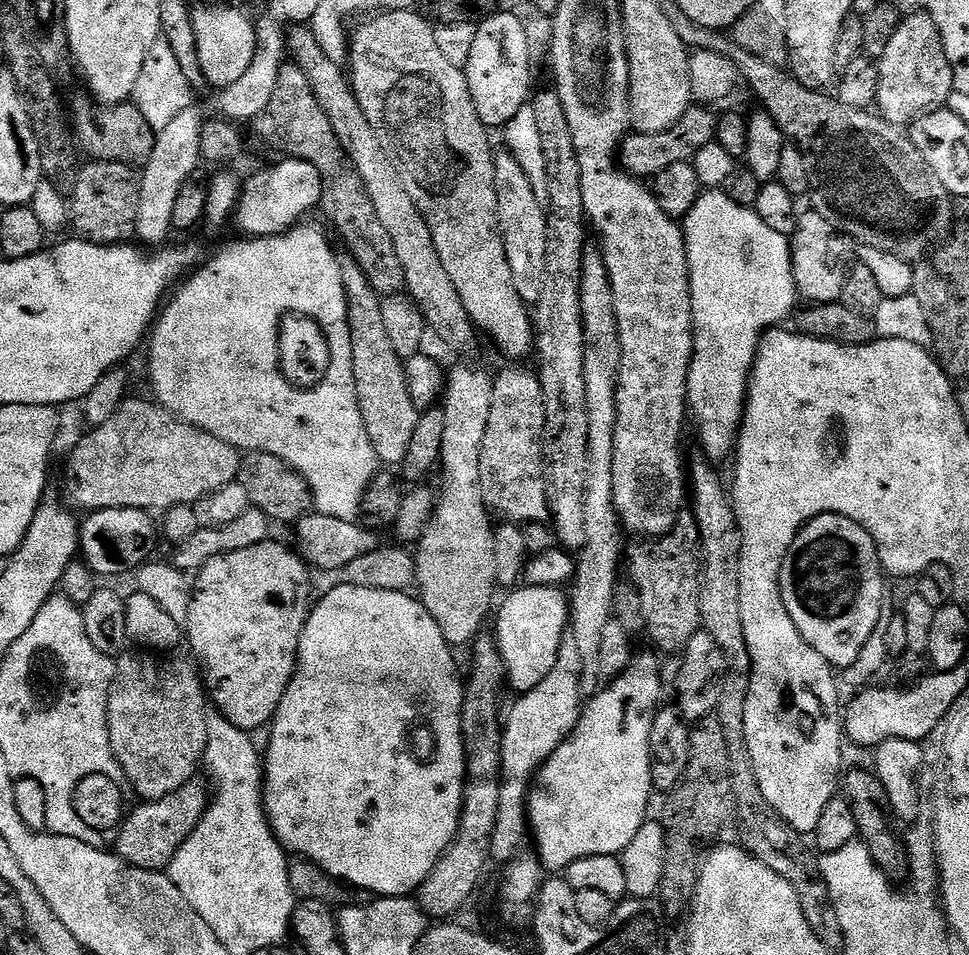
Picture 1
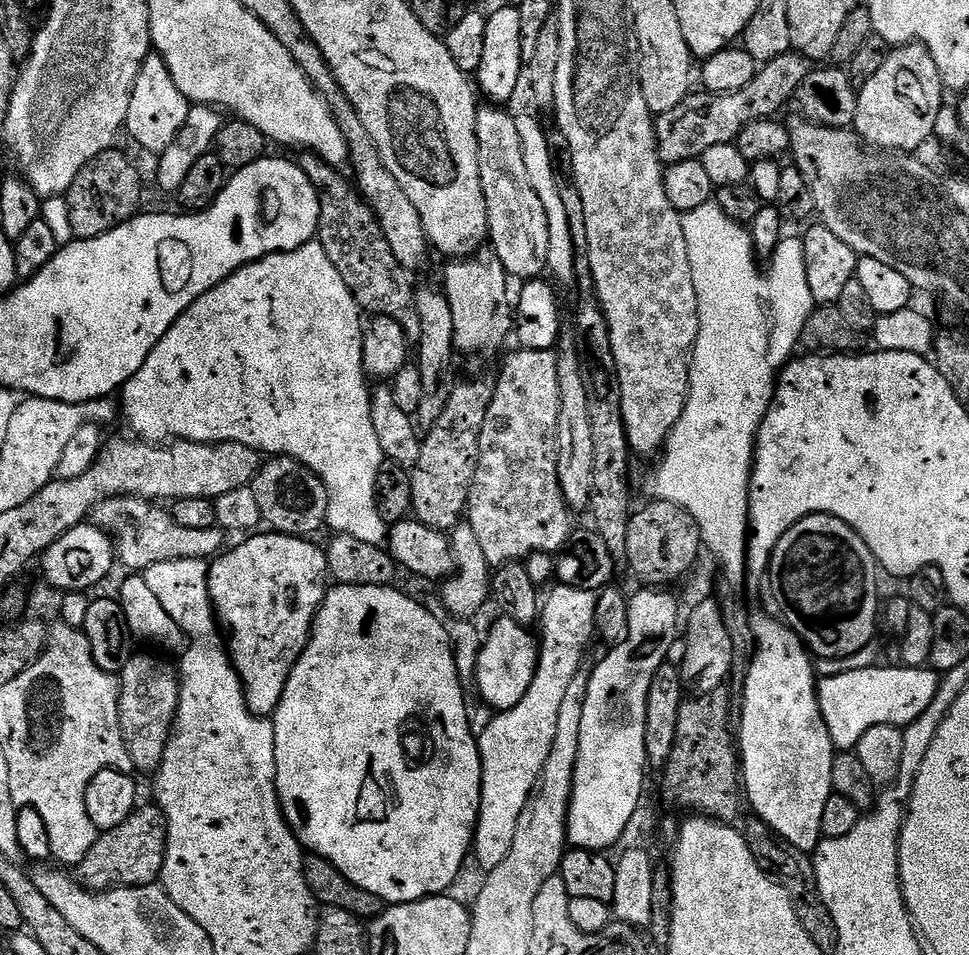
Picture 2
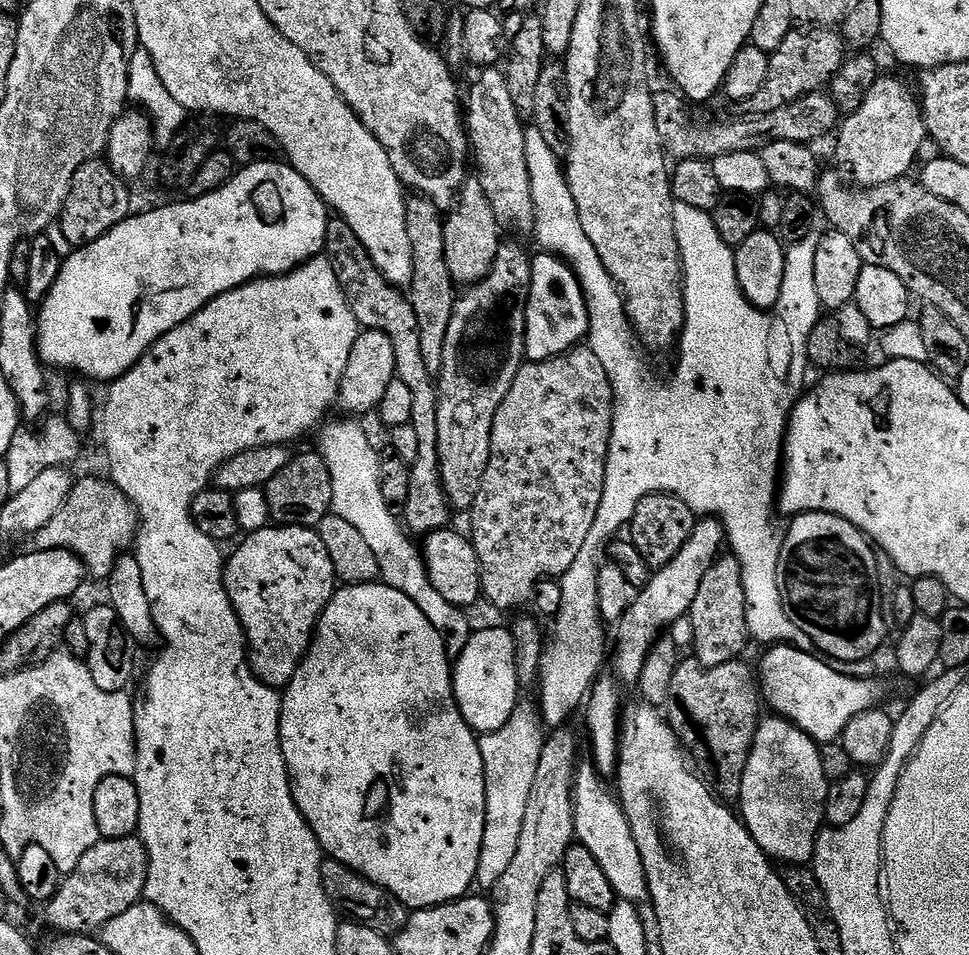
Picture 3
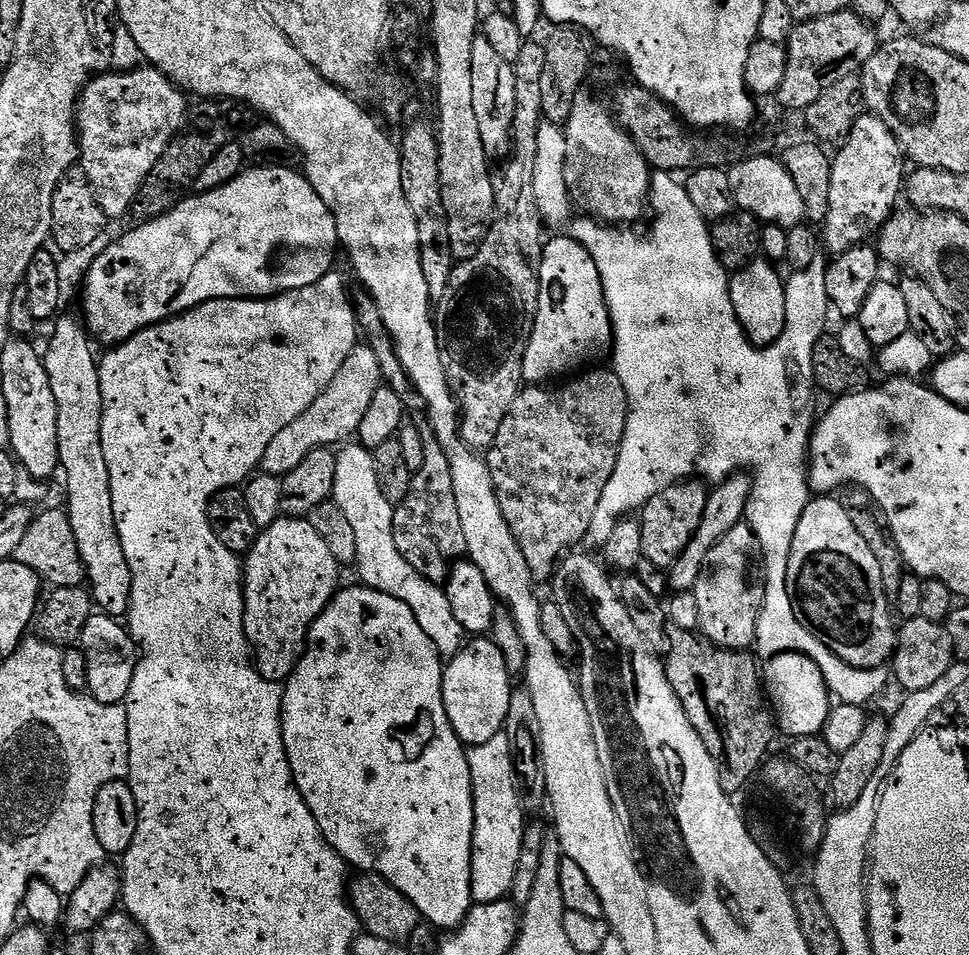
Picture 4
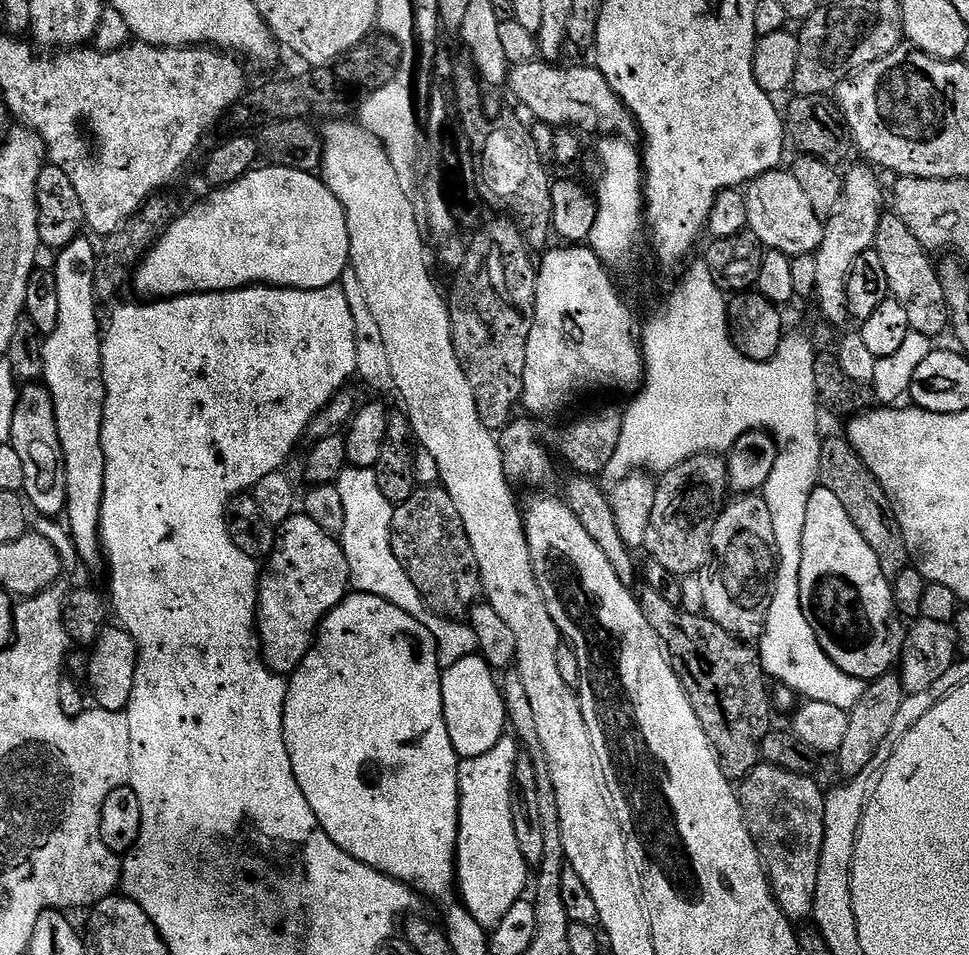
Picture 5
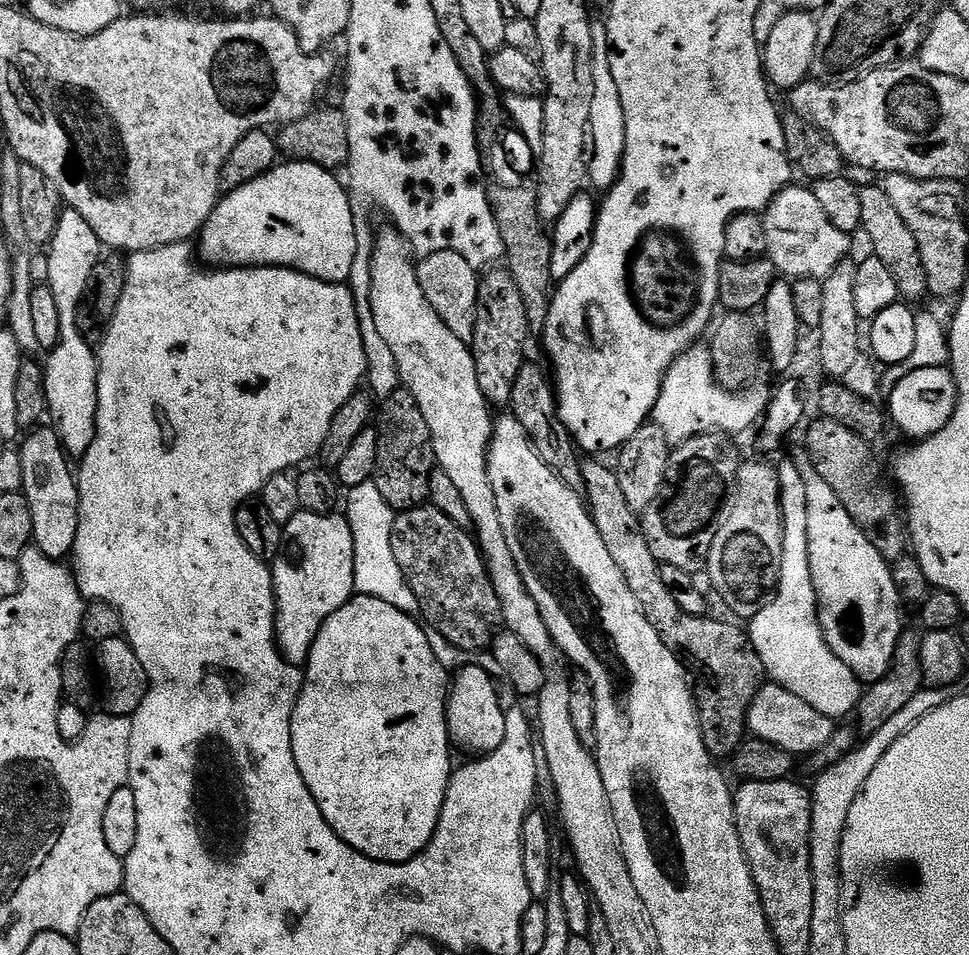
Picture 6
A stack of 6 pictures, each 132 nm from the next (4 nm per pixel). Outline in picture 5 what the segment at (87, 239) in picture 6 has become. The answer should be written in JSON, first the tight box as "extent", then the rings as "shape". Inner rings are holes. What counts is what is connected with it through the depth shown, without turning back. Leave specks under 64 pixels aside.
{"extent":[44,234,106,572],"shape":[[[81,234],[70,246],[59,249],[55,274],[58,282],[58,326],[47,333],[44,341],[44,379],[54,402],[54,418],[58,422],[58,442],[62,442],[62,458],[66,462],[66,527],[76,547],[76,559],[96,572],[105,567],[104,549],[100,546],[100,515],[106,482],[106,454],[102,450],[102,418],[106,406],[104,371],[102,370],[102,320],[96,317],[96,291],[94,290],[94,270],[98,248]]]}

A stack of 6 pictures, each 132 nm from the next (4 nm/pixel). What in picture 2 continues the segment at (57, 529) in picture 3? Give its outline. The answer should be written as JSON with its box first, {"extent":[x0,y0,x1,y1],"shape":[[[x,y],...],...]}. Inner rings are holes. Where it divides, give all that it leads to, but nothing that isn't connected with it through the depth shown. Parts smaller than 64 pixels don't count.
{"extent":[90,496,221,574],"shape":[[[111,496],[92,509],[90,520],[95,527],[108,533],[114,541],[115,559],[119,563],[121,560],[132,574],[143,574],[150,565],[158,562],[182,558],[208,560],[221,551],[221,529],[186,530],[186,526],[174,522],[167,507],[157,506],[151,500],[141,500],[139,496]]]}

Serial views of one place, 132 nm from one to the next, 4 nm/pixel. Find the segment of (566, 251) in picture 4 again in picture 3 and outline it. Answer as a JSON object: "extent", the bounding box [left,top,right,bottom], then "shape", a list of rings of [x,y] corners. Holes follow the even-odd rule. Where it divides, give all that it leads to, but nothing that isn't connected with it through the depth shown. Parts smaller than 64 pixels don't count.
{"extent":[526,252,588,360],"shape":[[[550,252],[532,256],[532,285],[526,306],[527,359],[549,360],[577,347],[588,334],[588,303],[568,261]]]}

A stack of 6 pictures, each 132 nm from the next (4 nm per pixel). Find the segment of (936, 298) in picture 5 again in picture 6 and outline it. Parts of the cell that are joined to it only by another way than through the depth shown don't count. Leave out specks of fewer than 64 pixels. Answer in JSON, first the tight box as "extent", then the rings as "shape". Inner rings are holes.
{"extent":[860,186,929,302],"shape":[[[864,186],[860,188],[860,197],[862,198],[862,232],[863,235],[868,235],[868,244],[872,247],[871,255],[876,256],[878,262],[886,266],[886,270],[890,270],[905,301],[913,302],[912,300],[920,300],[923,296],[927,297],[929,290],[918,254],[918,246],[914,242],[914,234],[910,234],[910,226],[902,222],[902,214],[898,214],[894,202],[890,202],[890,194],[886,194],[883,186],[876,188]]]}

